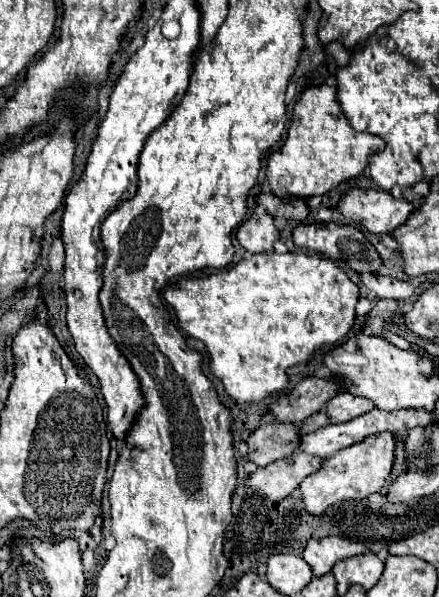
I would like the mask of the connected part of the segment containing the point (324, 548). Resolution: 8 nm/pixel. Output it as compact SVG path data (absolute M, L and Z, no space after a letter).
M327 536L321 540L309 540L303 550L303 560L311 566L315 576L331 572L333 564L351 556L363 554L367 548L361 542L353 542L343 536Z

